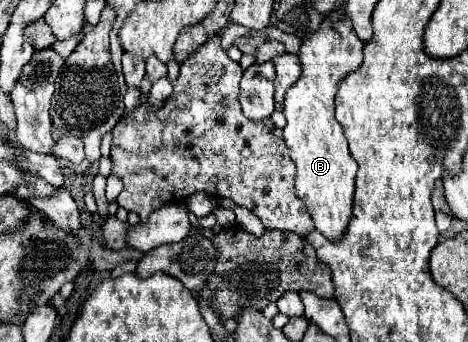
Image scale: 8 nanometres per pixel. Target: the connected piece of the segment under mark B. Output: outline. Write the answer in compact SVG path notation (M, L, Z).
M324 16L320 28L310 34L300 48L302 76L286 92L284 100L284 116L288 120L284 140L296 164L296 194L306 204L314 228L332 242L342 240L350 222L356 178L356 162L348 152L342 126L334 118L334 98L338 84L362 66L362 48L364 44L354 34L350 20L330 22L328 16Z

